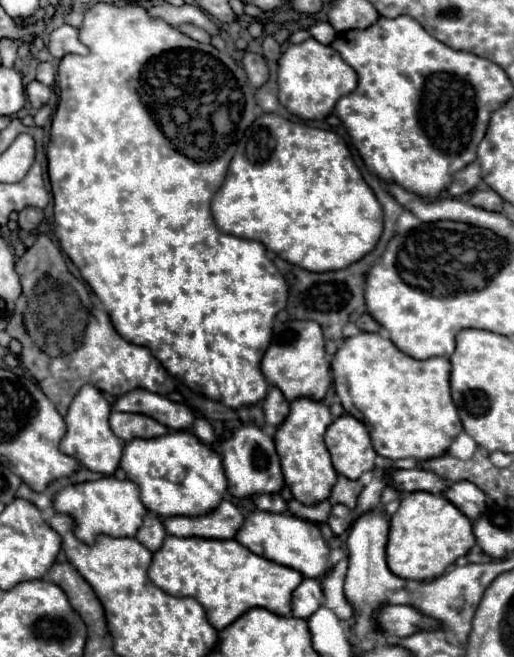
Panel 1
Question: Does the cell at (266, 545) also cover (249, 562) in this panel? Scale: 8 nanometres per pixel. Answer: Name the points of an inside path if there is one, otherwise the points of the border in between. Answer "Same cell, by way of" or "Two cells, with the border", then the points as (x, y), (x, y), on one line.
Two cells, with the border (235, 538), (243, 547), (252, 551), (255, 555), (260, 555), (265, 557), (265, 559), (275, 561), (275, 563), (296, 569), (304, 577)

